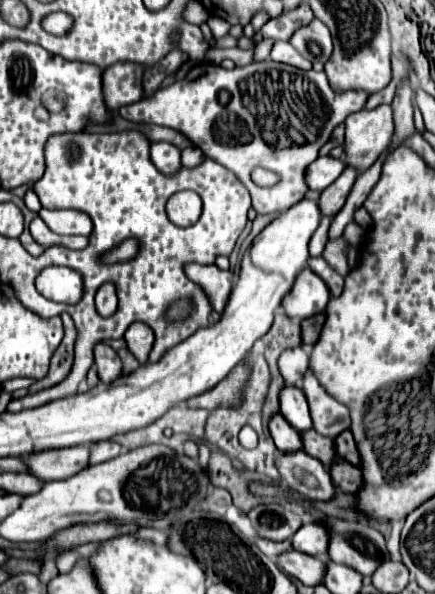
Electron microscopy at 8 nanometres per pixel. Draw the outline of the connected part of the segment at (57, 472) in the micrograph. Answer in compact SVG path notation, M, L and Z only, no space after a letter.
M90 446L34 452L26 456L24 462L32 470L32 474L44 482L70 478L72 474L76 474L76 470L82 470L90 464Z

